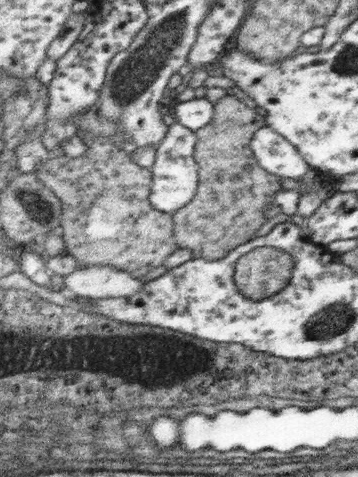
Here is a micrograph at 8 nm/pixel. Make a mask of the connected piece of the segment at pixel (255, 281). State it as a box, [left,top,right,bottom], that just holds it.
[237,246,295,300]

